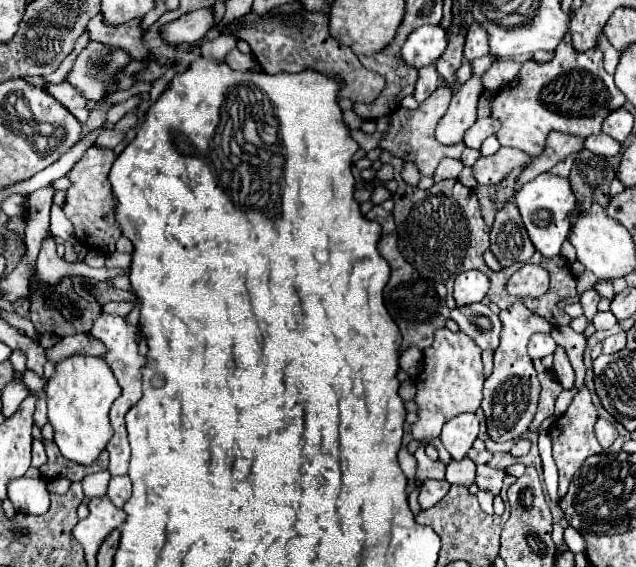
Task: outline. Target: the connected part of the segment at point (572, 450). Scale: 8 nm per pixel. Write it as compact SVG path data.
M583 388L579 394L575 394L571 406L567 408L567 412L557 418L553 424L551 424L551 440L553 440L553 458L555 458L555 464L557 464L557 472L559 472L559 498L563 498L567 494L567 488L569 488L569 482L573 478L573 474L581 468L581 464L593 456L593 454L601 454L601 446L593 434L593 424L597 422L597 410L595 406L591 404L591 396L589 396L589 390Z

